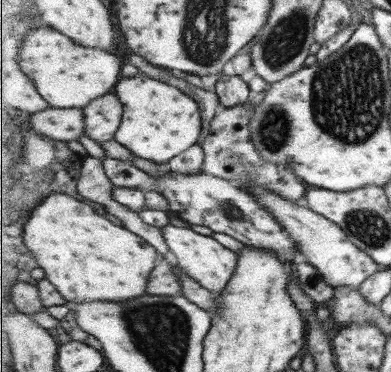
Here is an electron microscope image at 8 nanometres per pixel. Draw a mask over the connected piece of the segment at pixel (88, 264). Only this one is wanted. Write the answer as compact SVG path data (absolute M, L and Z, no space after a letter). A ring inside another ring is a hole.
M64 193L50 195L31 212L31 217L24 227L23 237L27 248L44 270L45 277L69 303L127 301L148 294L147 286L151 272L162 258L159 251L139 234L133 233L123 225L111 223L104 215L99 215L91 205Z

